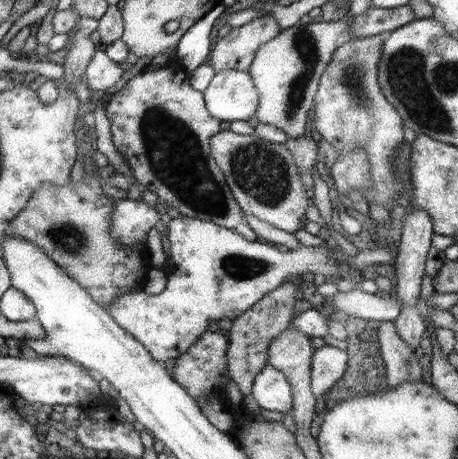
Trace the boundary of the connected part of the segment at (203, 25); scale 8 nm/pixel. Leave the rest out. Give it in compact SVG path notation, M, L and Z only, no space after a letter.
M219 3L217 7L211 8L198 22L195 22L187 30L176 45L176 57L178 64L191 72L200 66L205 59L209 58L211 42L209 42L209 32L213 28L213 22L223 13L224 6Z

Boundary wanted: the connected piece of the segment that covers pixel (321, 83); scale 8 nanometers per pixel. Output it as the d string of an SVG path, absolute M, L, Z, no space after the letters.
M381 36L375 37L357 37L347 39L345 44L340 45L331 56L329 63L325 66L322 75L318 80L318 89L313 97L311 117L313 124L311 125L317 138L321 138L331 144L335 149L336 156L347 156L349 152L353 152L357 146L361 146L367 154L367 164L369 164L369 176L371 176L371 191L365 191L362 194L363 201L379 204L383 208L389 209L389 205L393 204L393 200L397 198L397 192L401 192L401 185L395 177L393 168L393 154L397 150L397 146L403 142L403 125L399 114L393 108L393 105L387 102L383 93L381 93L377 84L377 64L381 57L382 43Z

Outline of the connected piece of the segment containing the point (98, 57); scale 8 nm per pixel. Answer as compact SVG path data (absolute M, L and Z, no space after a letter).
M95 50L88 66L85 68L84 81L91 90L101 90L113 86L124 70L118 67L117 63L111 62L106 56L106 52Z

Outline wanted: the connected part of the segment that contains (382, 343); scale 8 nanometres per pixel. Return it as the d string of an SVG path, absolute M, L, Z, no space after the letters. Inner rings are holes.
M379 322L377 344L387 376L386 390L393 390L403 382L415 382L421 377L421 366L413 350L397 336L393 322Z

